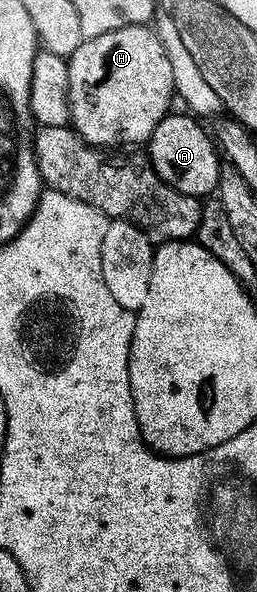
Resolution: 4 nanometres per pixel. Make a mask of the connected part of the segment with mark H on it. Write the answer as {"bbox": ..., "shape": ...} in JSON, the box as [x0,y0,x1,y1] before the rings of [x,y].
{"bbox":[67,25,175,148],"shape":[[[150,25],[117,28],[113,32],[105,32],[105,36],[84,40],[71,53],[67,63],[67,85],[70,125],[84,142],[100,148],[115,148],[120,145],[118,142],[146,143],[159,121],[166,118],[172,109],[171,98],[175,94],[169,57]]]}

